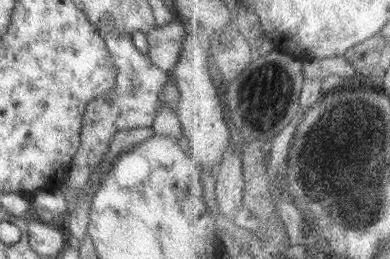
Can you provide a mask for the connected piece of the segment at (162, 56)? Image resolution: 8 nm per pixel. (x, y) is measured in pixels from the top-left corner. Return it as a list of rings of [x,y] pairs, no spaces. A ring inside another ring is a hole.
[[[176,18],[169,24],[151,29],[147,35],[149,61],[169,73],[178,61],[181,45],[187,39],[188,25]]]

